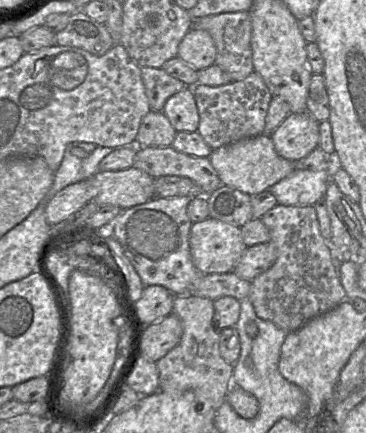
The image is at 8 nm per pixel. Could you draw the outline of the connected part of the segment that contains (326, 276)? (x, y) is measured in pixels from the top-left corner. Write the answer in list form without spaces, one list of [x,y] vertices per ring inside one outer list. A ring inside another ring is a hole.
[[[277,204],[260,219],[269,231],[270,240],[268,242],[275,246],[276,260],[267,271],[251,281],[248,299],[251,301],[257,317],[270,321],[289,333],[298,330],[313,318],[337,307],[346,299],[346,292],[340,282],[340,273],[337,273],[332,264],[328,242],[320,234],[313,206]]]

